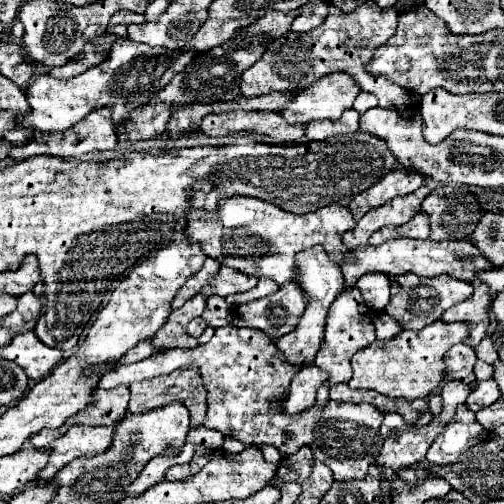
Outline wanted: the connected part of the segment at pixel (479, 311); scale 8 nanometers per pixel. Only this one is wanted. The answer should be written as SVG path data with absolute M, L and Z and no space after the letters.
M480 282L474 286L474 294L468 300L464 300L464 302L452 306L448 312L444 312L442 320L444 322L468 322L470 324L470 338L466 340L466 344L478 346L480 340L488 334L490 300L492 300L490 286Z

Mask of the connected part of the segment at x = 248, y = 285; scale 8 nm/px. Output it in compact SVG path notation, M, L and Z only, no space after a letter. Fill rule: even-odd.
M222 266L220 272L214 276L212 282L208 282L202 288L202 294L206 296L230 296L230 294L238 294L238 292L246 292L252 290L258 284L258 280L254 280L252 276L244 276L242 272Z

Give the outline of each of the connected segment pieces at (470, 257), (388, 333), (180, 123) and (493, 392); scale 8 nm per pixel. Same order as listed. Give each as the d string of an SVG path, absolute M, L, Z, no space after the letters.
M394 238L388 240L380 246L360 246L354 248L354 260L344 260L342 274L346 280L346 286L354 286L354 282L364 276L364 272L384 272L388 276L398 276L398 274L416 274L420 278L434 278L440 274L450 274L458 280L466 280L466 282L474 282L478 278L480 270L492 270L494 266L482 258L478 254L478 248L466 240L414 240L414 238Z
M376 314L374 316L374 326L376 326L378 340L388 340L388 338L396 336L402 330L388 314Z
M190 102L184 106L178 106L168 122L168 134L170 138L178 138L180 134L186 134L192 126L198 126L204 116L212 112L210 104L204 102Z
M490 378L490 380L482 380L478 382L478 388L470 392L466 404L468 408L472 408L472 412L478 412L484 406L490 406L492 402L496 402L500 398L500 390L498 384Z

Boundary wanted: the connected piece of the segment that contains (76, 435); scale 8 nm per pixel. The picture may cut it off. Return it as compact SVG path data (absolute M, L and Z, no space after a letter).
M114 422L112 426L72 426L68 428L66 434L62 434L58 440L54 440L48 448L52 450L50 452L50 460L48 460L48 466L40 472L40 480L42 478L52 478L62 466L66 466L68 462L80 458L80 456L98 456L102 452L106 452L114 440L114 430L116 430L118 422Z

